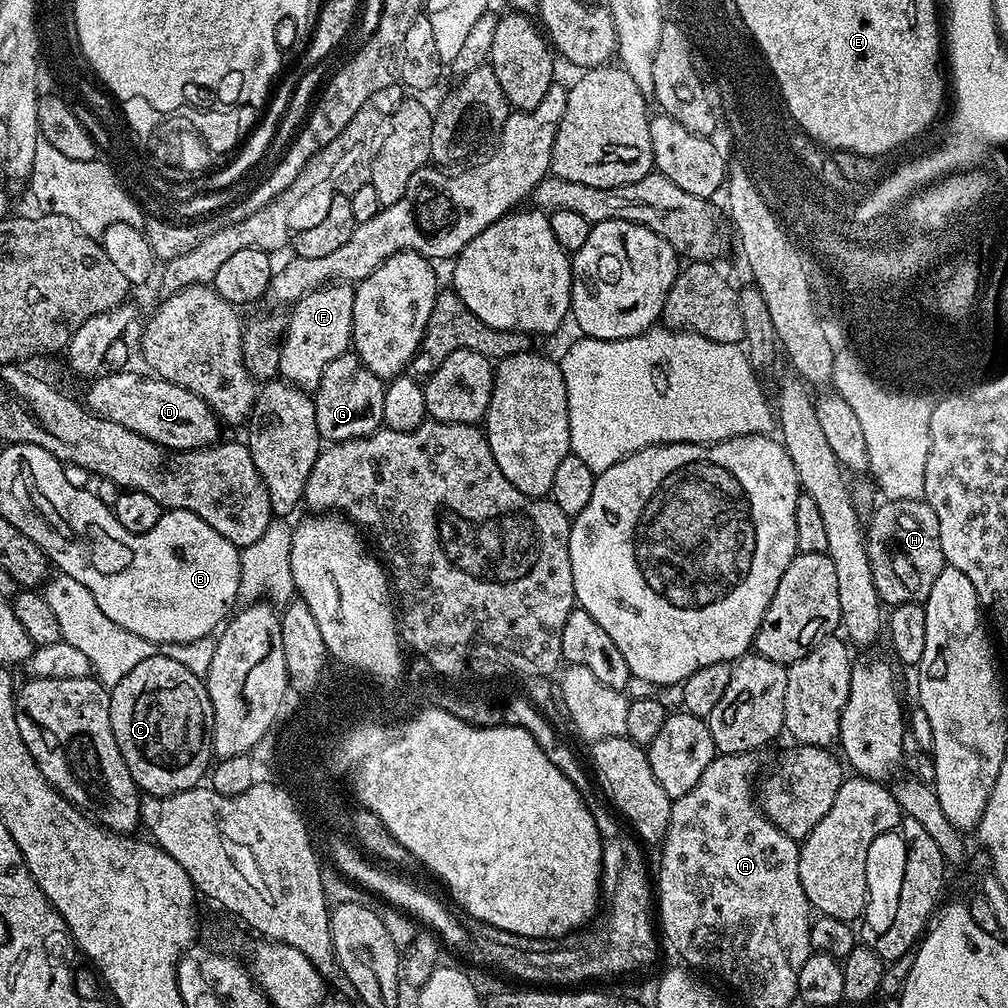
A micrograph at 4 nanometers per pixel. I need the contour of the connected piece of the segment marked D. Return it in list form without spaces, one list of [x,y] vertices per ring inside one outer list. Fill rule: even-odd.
[[[125,370],[97,375],[89,383],[93,384],[88,388],[87,407],[96,415],[106,418],[110,422],[118,422],[118,426],[126,426],[126,430],[137,432],[142,438],[154,441],[165,450],[173,448],[173,453],[176,454],[195,452],[197,448],[211,448],[213,444],[217,443],[216,424],[218,425],[218,417],[206,401],[198,398],[198,394],[194,394],[177,384],[171,384],[169,380],[161,380],[155,374],[139,376],[138,373],[132,371]]]

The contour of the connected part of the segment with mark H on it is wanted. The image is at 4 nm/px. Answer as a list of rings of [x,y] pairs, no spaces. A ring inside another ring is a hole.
[[[923,498],[918,500],[885,499],[883,503],[880,509],[877,507],[871,513],[871,516],[873,515],[872,525],[869,527],[867,525],[866,528],[868,561],[870,562],[870,574],[874,574],[874,586],[885,605],[921,603],[927,600],[938,574],[946,567],[942,554],[942,542],[938,534],[938,514],[934,514],[932,507]]]

